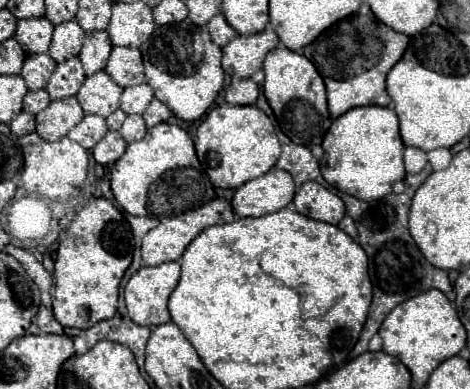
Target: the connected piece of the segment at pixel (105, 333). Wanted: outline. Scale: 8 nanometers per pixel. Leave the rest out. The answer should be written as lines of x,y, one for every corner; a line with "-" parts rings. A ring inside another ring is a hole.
119,312
111,318
111,320
103,320
99,324
95,324
93,328
85,330
83,336
87,338
89,344
95,344
97,340
115,340
115,342
121,342
125,346
129,346
139,362
139,368
143,372
143,366
145,366
145,344
151,336
151,328
147,326
139,326
135,324
127,312

